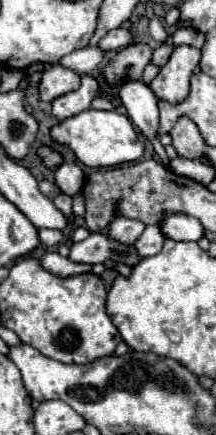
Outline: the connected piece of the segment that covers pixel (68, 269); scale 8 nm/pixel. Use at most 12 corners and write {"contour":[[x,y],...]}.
{"contour":[[46,252],[40,266],[58,278],[90,272],[90,264],[76,264],[58,252]]}

